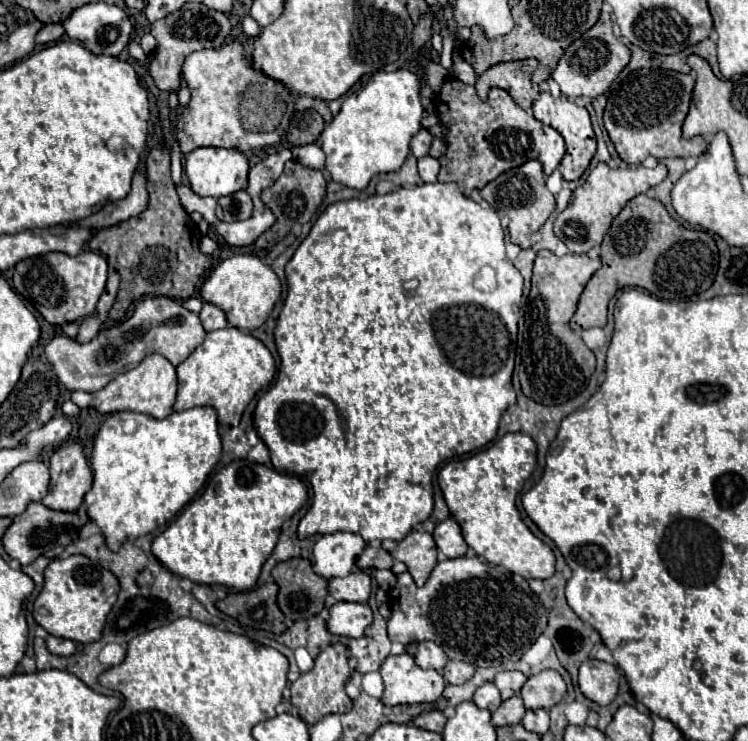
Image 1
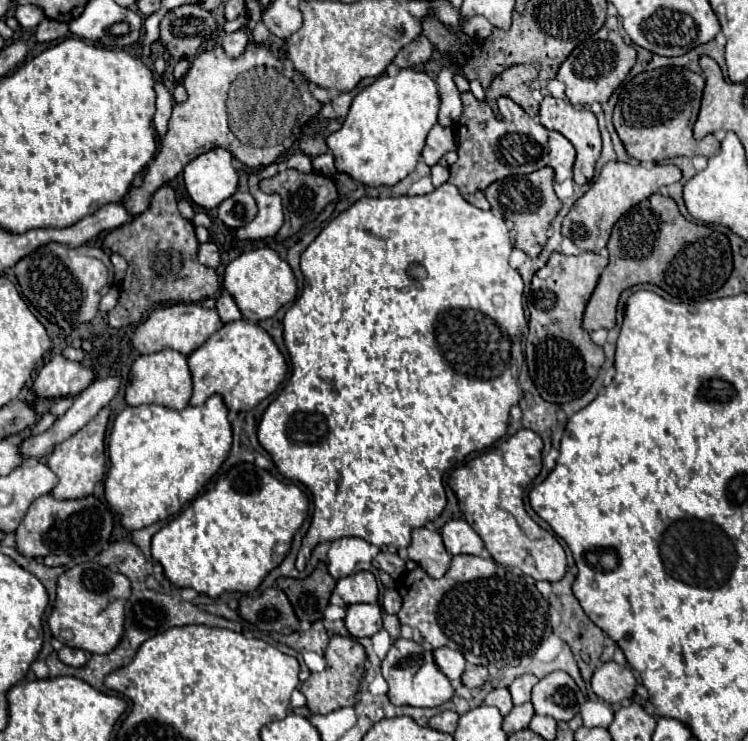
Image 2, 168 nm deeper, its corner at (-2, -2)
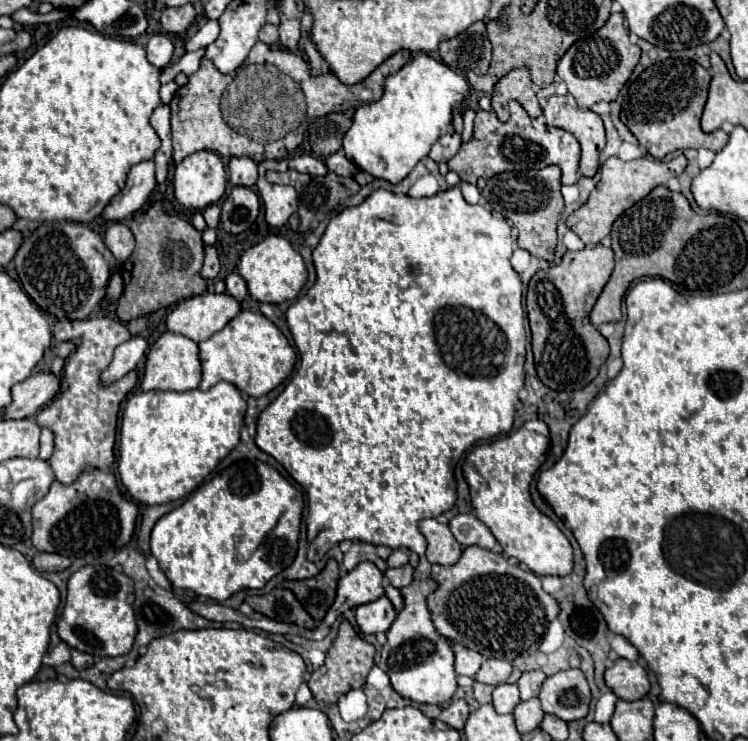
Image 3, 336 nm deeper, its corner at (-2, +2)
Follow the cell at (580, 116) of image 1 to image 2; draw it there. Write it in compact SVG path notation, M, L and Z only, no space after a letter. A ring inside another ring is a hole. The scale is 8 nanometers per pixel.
M545 96L543 102L541 102L539 118L541 118L541 124L545 128L561 132L575 146L577 160L575 160L575 166L573 166L573 180L577 184L591 182L591 178L595 174L595 162L597 162L599 154L601 154L601 134L599 134L597 118L593 116L593 112L577 108L577 106L573 106L567 99L558 100L557 98L553 98L553 96Z

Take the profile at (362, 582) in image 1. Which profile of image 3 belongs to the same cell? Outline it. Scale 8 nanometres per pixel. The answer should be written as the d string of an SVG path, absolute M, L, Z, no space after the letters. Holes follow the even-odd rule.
M373 562L357 564L351 572L347 572L347 576L339 580L335 602L327 612L331 622L345 610L381 598L385 594L381 582L383 582L383 574Z

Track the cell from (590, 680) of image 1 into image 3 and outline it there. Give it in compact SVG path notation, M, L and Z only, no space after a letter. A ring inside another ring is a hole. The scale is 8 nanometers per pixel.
M617 658L605 670L605 684L623 700L639 700L649 692L649 678L639 662Z

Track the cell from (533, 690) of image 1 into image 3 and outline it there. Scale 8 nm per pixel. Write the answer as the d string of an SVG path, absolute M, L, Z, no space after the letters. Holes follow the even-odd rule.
M571 668L545 678L539 692L541 708L565 722L581 720L587 716L591 690L581 670Z

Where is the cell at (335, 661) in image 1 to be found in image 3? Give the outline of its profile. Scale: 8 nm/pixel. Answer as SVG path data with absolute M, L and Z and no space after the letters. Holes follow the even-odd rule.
M343 620L341 626L339 626L339 632L337 632L337 638L333 640L329 652L327 652L327 658L325 658L325 664L317 670L311 672L311 678L307 682L309 690L313 692L313 698L317 702L327 702L327 704L335 704L343 694L347 694L349 690L355 690L355 688L361 688L365 684L365 676L367 672L373 668L373 656L375 656L375 648L373 644L365 642L357 632L355 628Z

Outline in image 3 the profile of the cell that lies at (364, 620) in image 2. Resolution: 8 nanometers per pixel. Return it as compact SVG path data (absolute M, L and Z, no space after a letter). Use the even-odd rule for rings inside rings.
M381 596L373 602L361 604L355 610L355 620L357 626L363 634L377 634L377 632L387 632L389 626L393 624L397 612L393 610L393 604L389 602L387 596Z

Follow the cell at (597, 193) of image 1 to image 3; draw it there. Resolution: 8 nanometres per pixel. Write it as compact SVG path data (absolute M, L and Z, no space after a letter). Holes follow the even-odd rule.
M617 156L609 158L603 166L601 166L601 180L595 186L595 190L589 194L589 200L577 208L569 218L567 218L567 226L587 244L599 244L605 236L609 236L613 222L629 208L633 206L637 200L645 198L653 188L665 184L669 178L679 176L685 168L687 158L685 156L677 156L673 160L649 160L649 158L639 158L639 160L631 160L631 162L623 162Z

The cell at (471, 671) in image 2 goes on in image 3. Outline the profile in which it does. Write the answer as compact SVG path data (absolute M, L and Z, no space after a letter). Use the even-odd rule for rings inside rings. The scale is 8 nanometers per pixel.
M489 658L481 664L479 672L475 674L475 680L481 684L503 684L511 674L511 662L505 660L497 660L497 658Z

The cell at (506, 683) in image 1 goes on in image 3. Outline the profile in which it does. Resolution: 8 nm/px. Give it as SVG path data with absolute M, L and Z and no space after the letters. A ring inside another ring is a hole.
M531 670L531 672L523 672L517 686L519 686L519 692L521 692L521 700L529 700L529 698L535 698L541 690L541 682L545 680L547 676L541 672L541 670Z

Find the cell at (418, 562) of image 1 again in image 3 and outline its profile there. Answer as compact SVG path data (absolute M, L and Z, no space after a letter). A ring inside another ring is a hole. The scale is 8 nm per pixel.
M421 520L419 532L427 540L427 560L431 564L455 564L461 556L461 544L453 538L451 530L445 524L439 524L437 520Z

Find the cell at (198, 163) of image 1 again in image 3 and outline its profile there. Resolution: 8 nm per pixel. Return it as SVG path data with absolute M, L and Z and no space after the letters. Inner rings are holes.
M211 150L195 152L175 168L175 198L185 208L205 210L207 206L219 202L227 184L225 164L221 156Z

